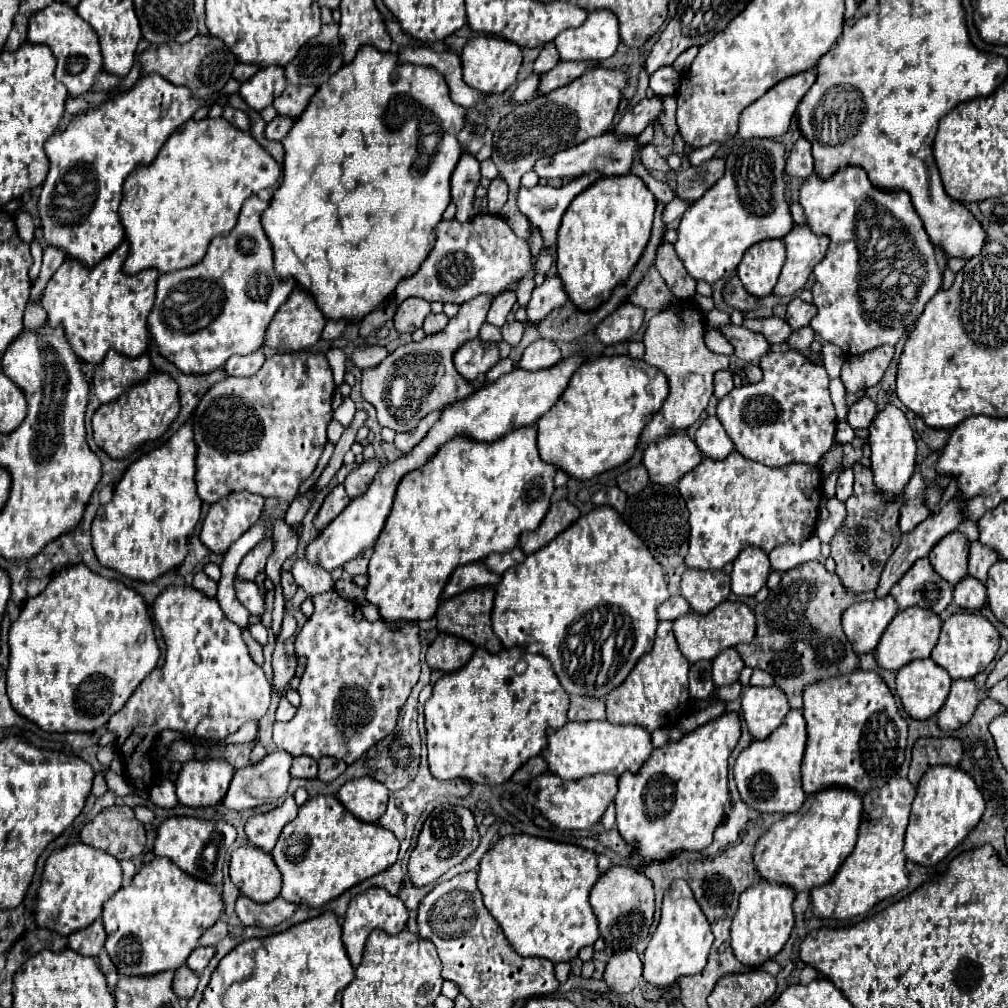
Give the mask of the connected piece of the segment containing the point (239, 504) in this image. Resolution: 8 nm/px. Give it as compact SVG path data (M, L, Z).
M231 492L213 504L201 526L201 542L213 554L225 554L229 546L255 524L265 508L265 498L251 492Z

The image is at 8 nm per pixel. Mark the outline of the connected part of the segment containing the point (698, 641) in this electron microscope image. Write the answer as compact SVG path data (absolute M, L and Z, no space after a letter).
M725 600L707 614L689 612L689 614L673 620L673 632L675 632L681 654L691 664L695 664L699 660L713 660L719 652L723 652L727 648L735 648L737 644L751 642L755 636L755 614L743 602Z

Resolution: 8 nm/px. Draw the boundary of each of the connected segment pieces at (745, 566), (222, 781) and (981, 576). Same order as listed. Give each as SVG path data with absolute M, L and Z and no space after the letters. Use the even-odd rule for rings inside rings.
M745 548L733 562L731 592L735 596L755 596L767 582L769 556L761 548Z
M223 760L185 762L177 780L177 798L189 808L217 806L233 778L233 768Z
M973 542L971 544L971 552L969 552L969 574L975 576L977 580L987 580L987 570L999 560L997 552L993 552L991 548L987 548L981 542Z

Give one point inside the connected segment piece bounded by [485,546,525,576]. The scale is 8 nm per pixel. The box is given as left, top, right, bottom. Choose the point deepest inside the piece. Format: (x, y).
(498, 563)

